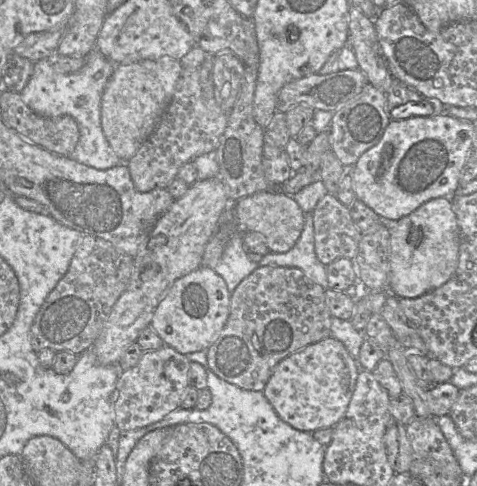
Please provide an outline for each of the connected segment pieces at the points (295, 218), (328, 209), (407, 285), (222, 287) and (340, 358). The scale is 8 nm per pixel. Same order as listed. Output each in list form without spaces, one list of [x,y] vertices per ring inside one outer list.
[[[280,190],[256,192],[237,200],[233,206],[234,227],[240,232],[258,232],[266,238],[270,252],[288,252],[297,242],[305,223],[305,213],[292,196]]]
[[[327,193],[312,211],[315,253],[325,266],[340,258],[354,259],[362,233],[354,224],[349,207]]]
[[[449,197],[434,198],[398,221],[383,220],[390,231],[390,290],[397,297],[417,298],[450,280],[458,266],[460,229]]]
[[[201,265],[174,282],[157,306],[150,327],[165,345],[183,355],[206,351],[217,340],[227,322],[230,295],[224,279],[212,268]]]
[[[330,336],[283,359],[263,393],[281,420],[305,432],[333,428],[345,415],[355,390],[360,367],[345,346]]]

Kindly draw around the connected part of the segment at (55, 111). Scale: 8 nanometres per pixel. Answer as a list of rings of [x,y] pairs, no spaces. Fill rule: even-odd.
[[[97,47],[90,50],[84,58],[84,66],[80,70],[69,74],[62,73],[55,67],[54,56],[34,62],[33,73],[20,94],[24,103],[40,116],[54,118],[68,115],[73,117],[78,123],[80,137],[73,153],[69,157],[95,169],[106,170],[126,163],[112,150],[101,126],[101,97],[107,81],[113,74],[117,64],[104,56]]]

